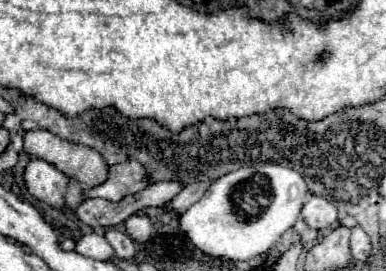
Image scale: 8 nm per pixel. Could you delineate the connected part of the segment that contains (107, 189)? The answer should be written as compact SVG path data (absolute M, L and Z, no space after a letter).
M126 160L110 166L110 176L104 184L84 190L84 200L88 198L104 198L110 202L120 202L130 194L144 190L150 184L150 174L146 166L136 160Z

